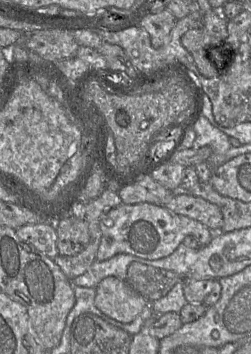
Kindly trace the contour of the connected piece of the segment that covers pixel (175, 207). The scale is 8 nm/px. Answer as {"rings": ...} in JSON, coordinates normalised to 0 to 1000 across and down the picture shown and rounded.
{"rings":[[[729,537],[689,542],[685,559],[653,582],[701,605],[733,607],[801,627],[809,636],[817,636],[849,655],[876,655],[888,638],[888,607],[876,588],[865,579],[801,556],[769,554],[757,545],[737,542]]]}

